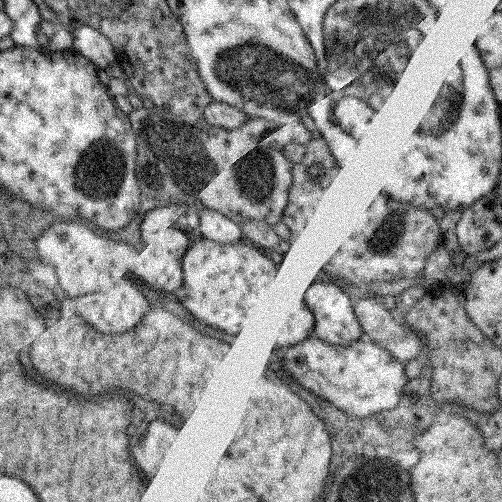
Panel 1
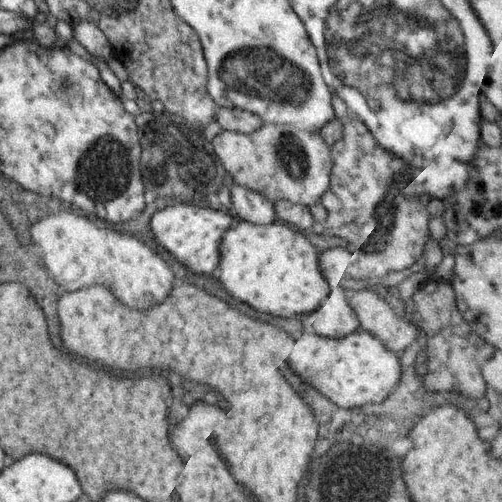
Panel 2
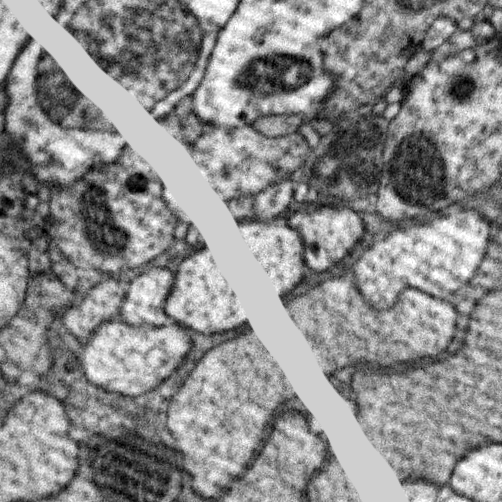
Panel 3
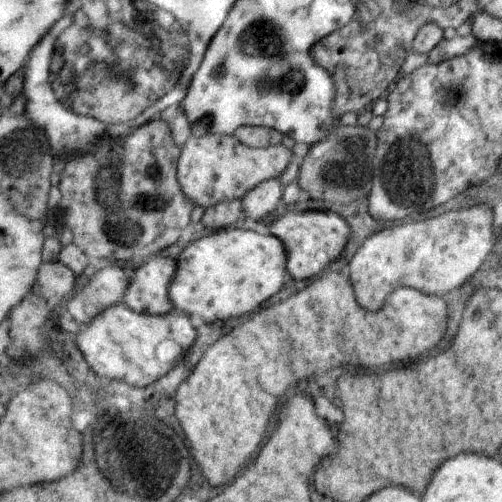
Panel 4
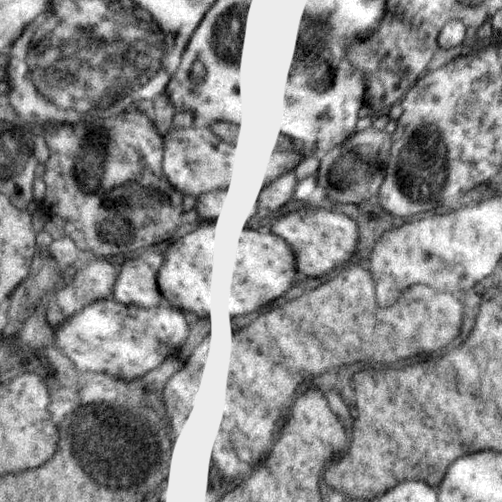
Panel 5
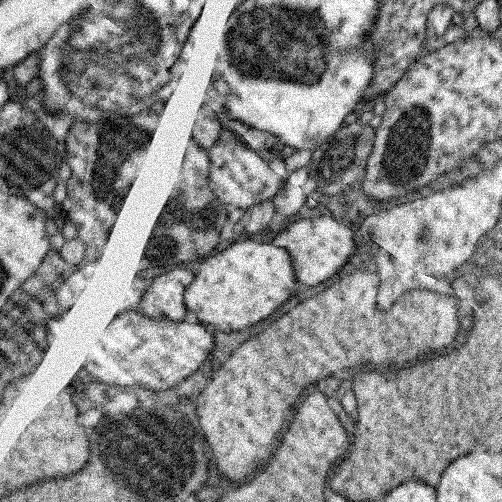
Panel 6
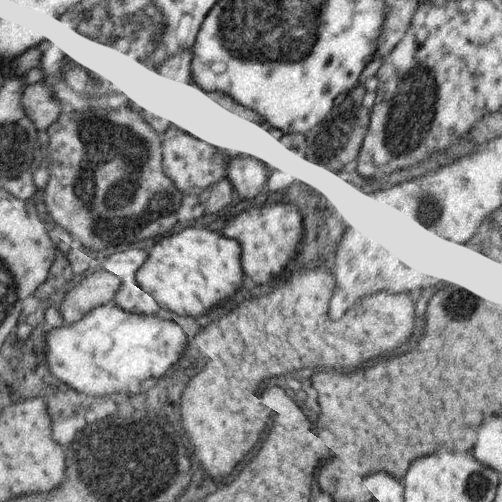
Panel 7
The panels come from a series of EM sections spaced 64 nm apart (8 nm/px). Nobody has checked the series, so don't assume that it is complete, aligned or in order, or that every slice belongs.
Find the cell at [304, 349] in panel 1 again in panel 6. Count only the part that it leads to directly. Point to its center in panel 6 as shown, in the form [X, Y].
[132, 352]

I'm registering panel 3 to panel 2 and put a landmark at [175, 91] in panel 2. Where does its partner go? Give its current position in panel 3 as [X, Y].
[348, 94]

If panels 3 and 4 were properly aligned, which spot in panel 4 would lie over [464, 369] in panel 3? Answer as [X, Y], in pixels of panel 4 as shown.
[454, 377]

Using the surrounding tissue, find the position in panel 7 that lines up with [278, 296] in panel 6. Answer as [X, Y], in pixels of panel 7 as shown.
[233, 293]

